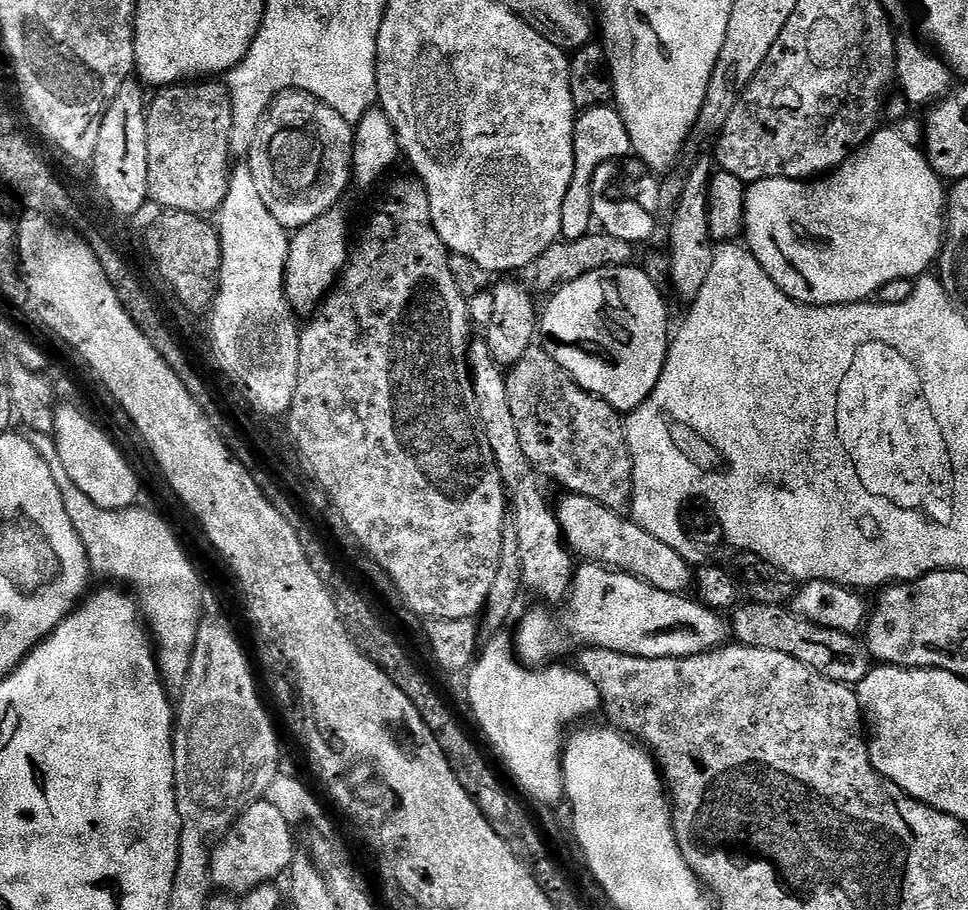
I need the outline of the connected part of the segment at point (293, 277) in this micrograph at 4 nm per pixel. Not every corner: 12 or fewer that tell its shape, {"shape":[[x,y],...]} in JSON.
{"shape":[[340,210],[295,229],[284,289],[315,313],[349,255]]}

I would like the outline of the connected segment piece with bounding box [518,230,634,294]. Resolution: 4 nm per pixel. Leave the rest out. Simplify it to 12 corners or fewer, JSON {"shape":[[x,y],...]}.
{"shape":[[592,230],[563,238],[519,269],[551,294],[603,268],[631,265],[634,245]]}

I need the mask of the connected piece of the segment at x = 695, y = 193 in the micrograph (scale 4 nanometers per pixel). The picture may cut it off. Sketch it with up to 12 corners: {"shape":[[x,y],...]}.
{"shape":[[714,160],[692,168],[671,209],[670,281],[695,300],[714,266]]}

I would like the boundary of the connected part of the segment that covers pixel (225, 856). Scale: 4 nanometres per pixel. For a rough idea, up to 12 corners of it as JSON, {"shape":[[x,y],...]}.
{"shape":[[256,801],[212,848],[212,883],[243,894],[289,871],[293,827]]}

